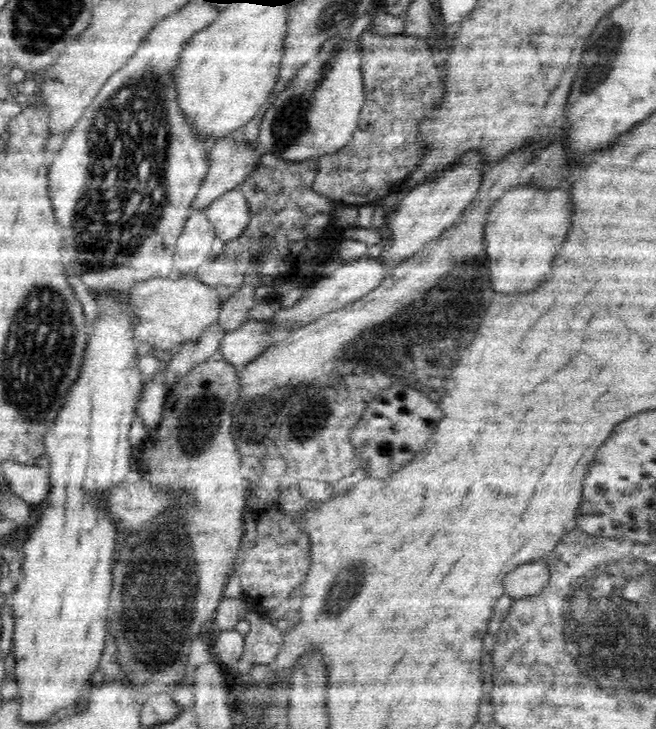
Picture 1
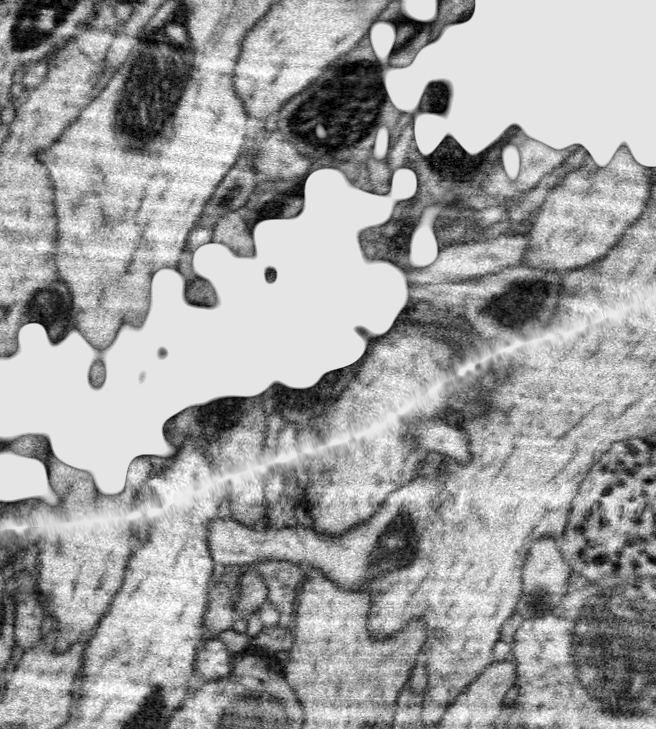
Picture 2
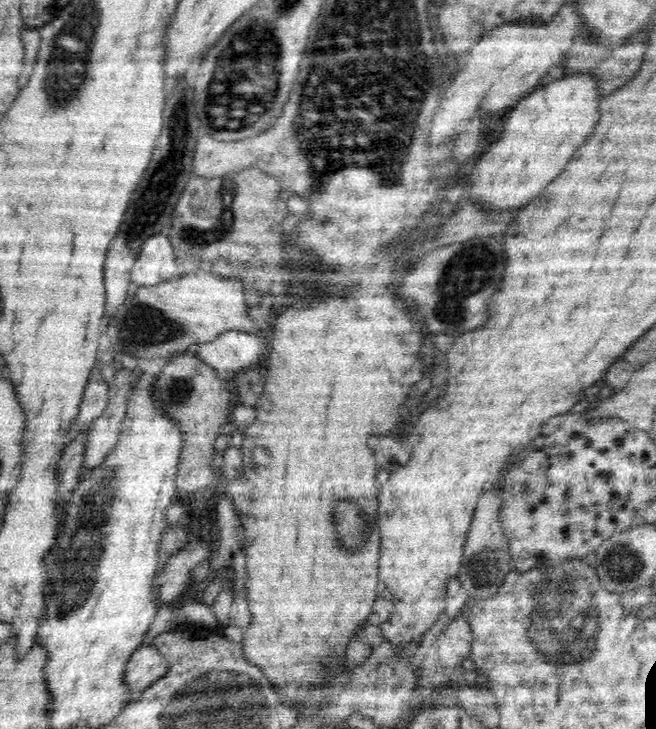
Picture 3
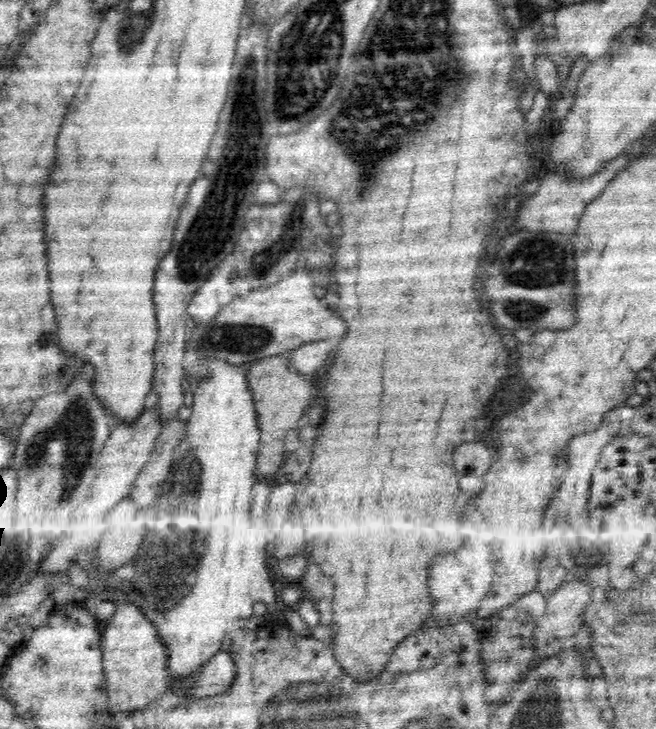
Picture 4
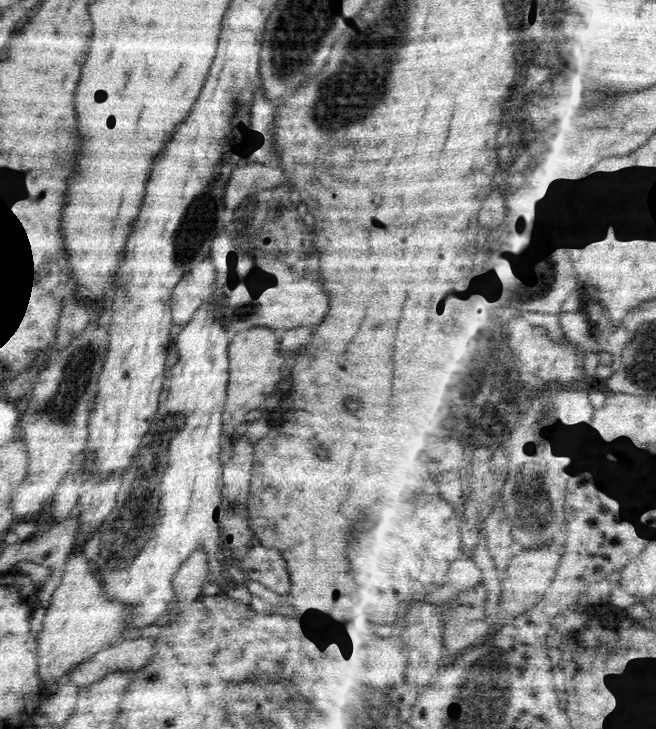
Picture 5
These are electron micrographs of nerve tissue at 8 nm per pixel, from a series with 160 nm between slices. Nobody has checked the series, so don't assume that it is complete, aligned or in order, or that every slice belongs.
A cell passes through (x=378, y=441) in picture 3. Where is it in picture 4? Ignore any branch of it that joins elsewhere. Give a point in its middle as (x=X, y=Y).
(x=472, y=459)

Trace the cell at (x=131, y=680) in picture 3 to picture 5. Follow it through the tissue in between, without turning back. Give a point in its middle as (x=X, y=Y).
(x=125, y=655)

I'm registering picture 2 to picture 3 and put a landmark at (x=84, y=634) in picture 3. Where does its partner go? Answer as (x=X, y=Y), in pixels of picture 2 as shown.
(x=147, y=614)

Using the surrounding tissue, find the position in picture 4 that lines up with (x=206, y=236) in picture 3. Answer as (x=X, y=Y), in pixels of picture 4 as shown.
(x=269, y=243)

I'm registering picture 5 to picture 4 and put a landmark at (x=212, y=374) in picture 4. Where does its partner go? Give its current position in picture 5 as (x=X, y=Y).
(x=186, y=353)

